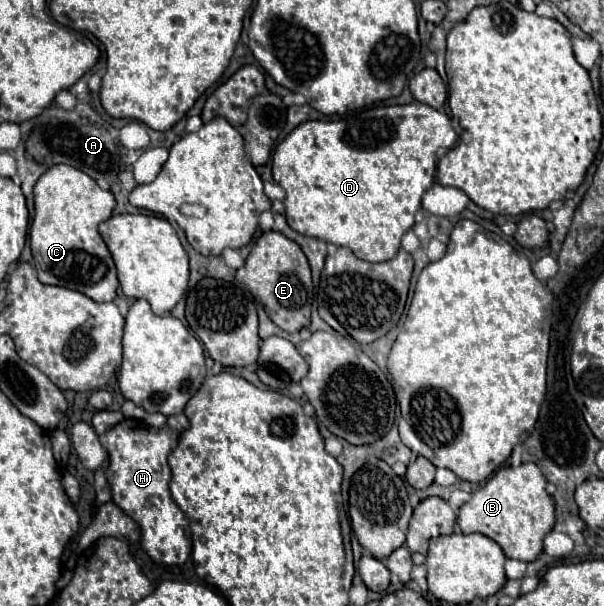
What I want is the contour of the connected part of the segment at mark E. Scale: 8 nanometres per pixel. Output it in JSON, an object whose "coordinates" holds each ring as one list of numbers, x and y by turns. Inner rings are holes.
{"coordinates":[[266,231,254,243,246,265,236,271,236,279,248,287,248,291,260,299,266,307,266,315,284,331,296,333,310,325,312,307,312,277,310,265,300,245,278,231]]}

